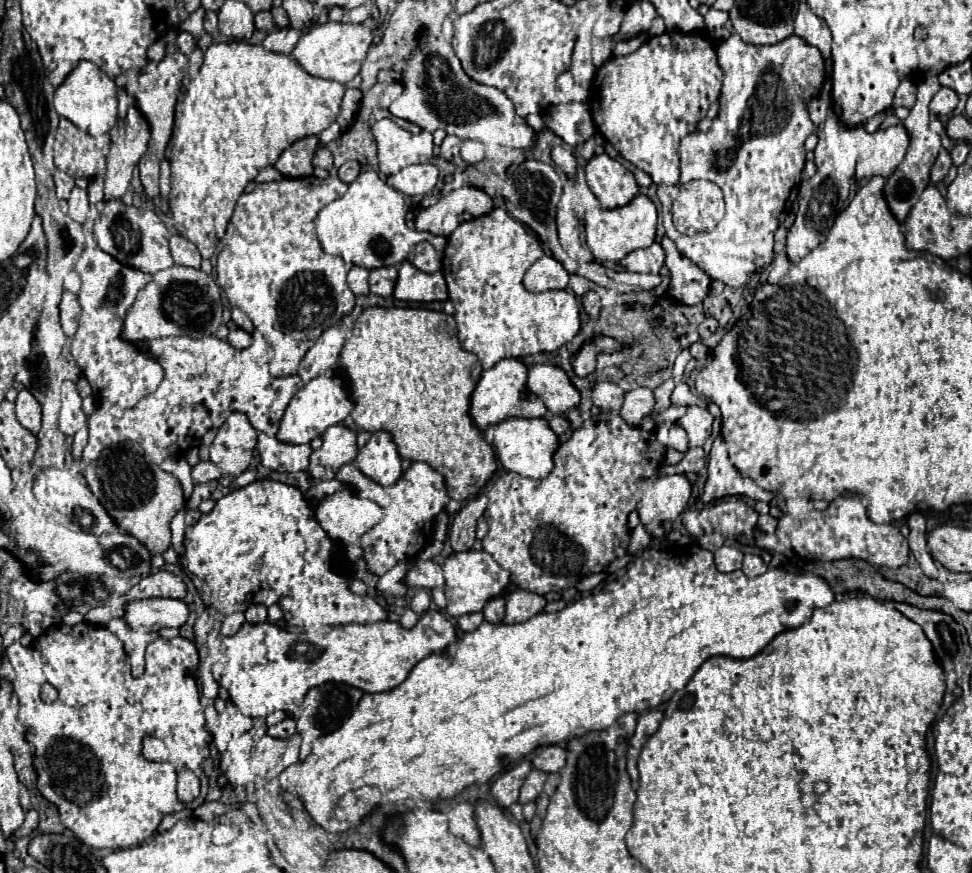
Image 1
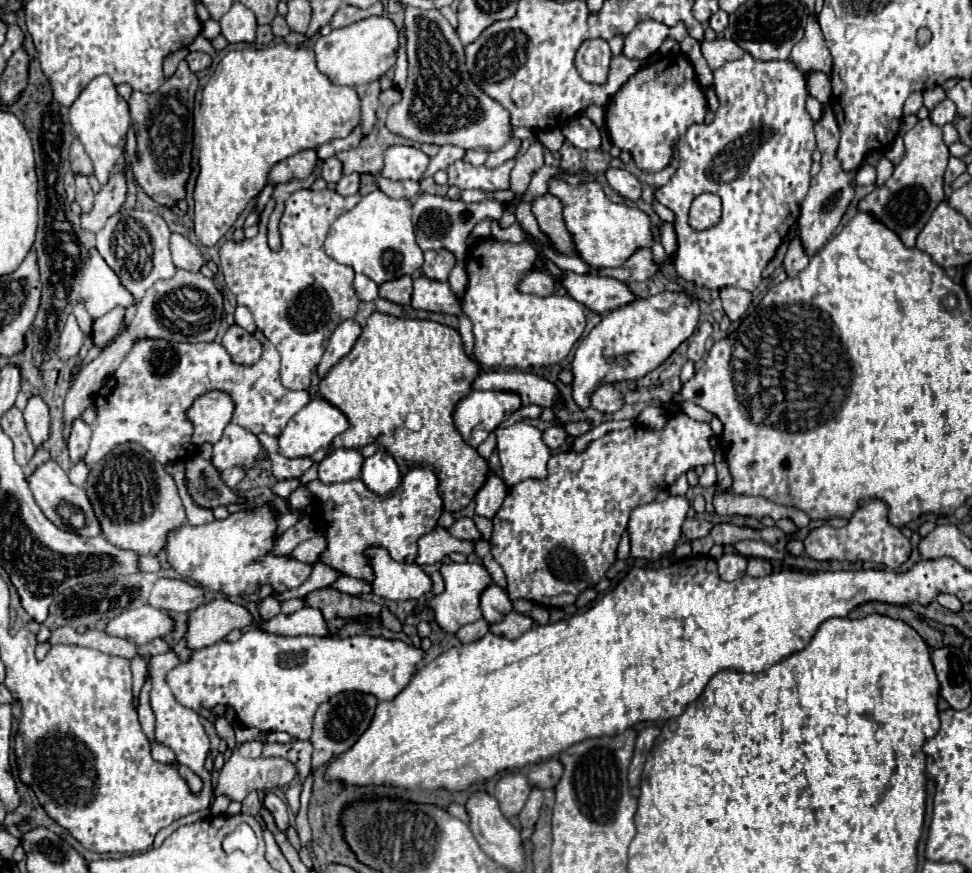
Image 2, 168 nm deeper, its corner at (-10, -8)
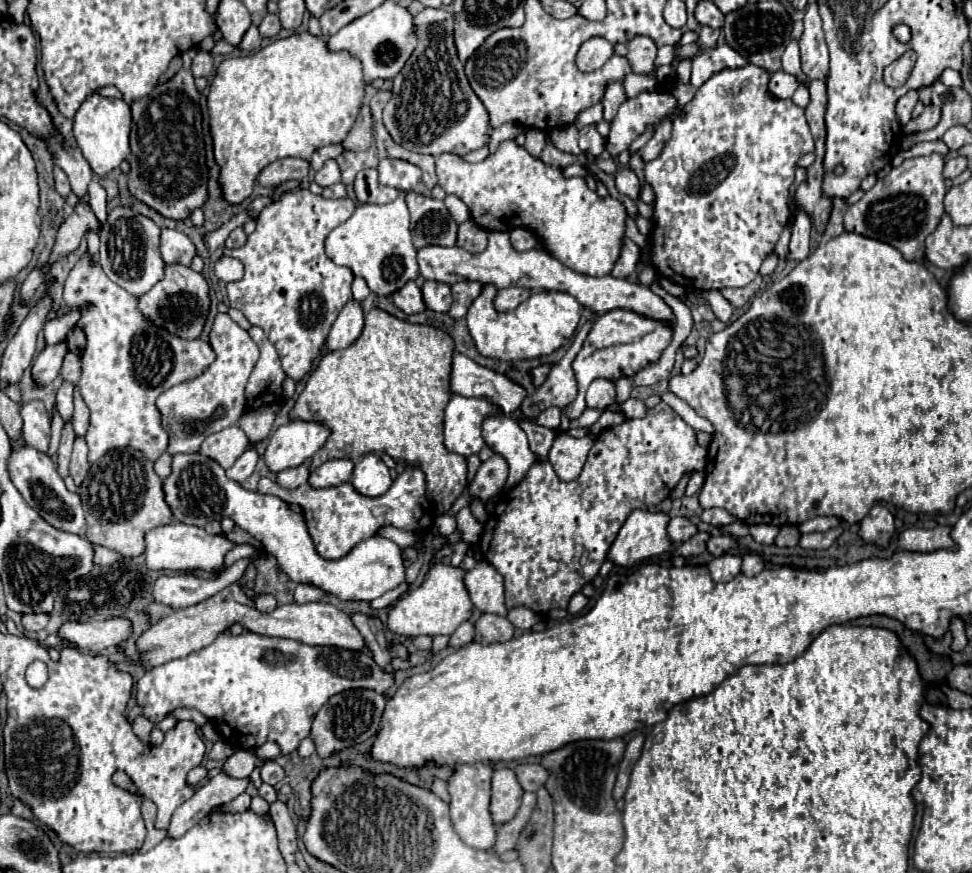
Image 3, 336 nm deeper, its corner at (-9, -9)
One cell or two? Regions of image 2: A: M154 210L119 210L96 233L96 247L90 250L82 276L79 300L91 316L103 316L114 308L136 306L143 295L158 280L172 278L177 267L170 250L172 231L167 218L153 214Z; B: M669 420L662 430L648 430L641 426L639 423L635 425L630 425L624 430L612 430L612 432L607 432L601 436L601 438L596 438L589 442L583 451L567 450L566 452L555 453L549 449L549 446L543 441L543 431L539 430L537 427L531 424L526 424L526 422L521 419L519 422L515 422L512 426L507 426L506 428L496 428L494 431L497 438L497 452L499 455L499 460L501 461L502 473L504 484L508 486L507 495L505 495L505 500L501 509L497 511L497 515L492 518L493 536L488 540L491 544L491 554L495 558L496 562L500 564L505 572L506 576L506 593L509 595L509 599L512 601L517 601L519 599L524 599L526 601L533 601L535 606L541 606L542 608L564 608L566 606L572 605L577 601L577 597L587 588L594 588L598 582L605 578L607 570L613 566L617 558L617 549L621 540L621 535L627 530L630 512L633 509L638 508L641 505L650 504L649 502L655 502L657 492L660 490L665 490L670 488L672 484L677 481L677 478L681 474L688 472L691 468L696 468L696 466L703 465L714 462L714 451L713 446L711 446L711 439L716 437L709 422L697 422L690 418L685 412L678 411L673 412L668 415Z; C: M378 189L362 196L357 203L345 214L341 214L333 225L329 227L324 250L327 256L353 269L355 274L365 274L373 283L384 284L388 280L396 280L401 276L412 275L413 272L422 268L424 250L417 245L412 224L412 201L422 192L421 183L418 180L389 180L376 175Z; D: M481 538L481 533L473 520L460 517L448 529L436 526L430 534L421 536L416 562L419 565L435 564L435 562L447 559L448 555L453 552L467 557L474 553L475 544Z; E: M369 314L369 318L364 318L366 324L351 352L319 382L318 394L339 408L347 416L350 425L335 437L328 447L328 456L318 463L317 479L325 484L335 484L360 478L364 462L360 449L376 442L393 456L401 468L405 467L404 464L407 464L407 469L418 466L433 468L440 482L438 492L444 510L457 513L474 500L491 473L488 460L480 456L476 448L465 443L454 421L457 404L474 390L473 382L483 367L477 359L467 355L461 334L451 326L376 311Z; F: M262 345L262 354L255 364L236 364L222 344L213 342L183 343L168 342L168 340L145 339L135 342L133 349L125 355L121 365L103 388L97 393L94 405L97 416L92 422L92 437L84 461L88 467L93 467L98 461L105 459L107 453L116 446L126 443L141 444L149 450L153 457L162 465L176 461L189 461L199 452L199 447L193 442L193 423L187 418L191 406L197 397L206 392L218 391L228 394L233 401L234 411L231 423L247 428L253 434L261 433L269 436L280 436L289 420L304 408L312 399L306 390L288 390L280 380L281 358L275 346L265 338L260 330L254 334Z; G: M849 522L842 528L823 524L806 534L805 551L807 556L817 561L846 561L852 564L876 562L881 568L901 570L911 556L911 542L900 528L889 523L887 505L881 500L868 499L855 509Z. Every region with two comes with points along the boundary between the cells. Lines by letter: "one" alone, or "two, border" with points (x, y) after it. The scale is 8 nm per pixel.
A: two, border (95, 247), (120, 280), (120, 283), (137, 301)
B: two, border (553, 452), (548, 460), (547, 474), (544, 479), (523, 479), (508, 487)
C: two, border (377, 189), (380, 189), (390, 197), (405, 198), (411, 201)
D: two, border (448, 529), (456, 537), (471, 539), (476, 542)
E: two, border (359, 449), (337, 447), (328, 453)
F: one
G: one

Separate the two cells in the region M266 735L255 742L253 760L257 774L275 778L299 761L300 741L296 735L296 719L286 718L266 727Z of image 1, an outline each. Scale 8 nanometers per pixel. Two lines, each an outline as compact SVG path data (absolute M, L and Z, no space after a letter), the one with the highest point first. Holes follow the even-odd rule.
M286 718L274 726L266 727L266 736L276 739L287 739L296 735L296 719Z
M264 735L253 746L253 760L257 774L263 778L275 778L287 767L299 761L300 741L297 735L287 739Z

